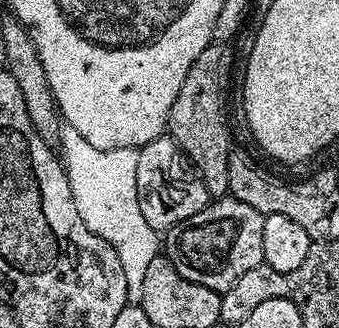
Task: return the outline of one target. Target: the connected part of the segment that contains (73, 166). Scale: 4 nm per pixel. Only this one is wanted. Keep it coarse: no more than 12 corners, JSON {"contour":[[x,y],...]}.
{"contour":[[73,127],[58,146],[77,215],[137,303],[161,237],[137,203],[137,155]]}

